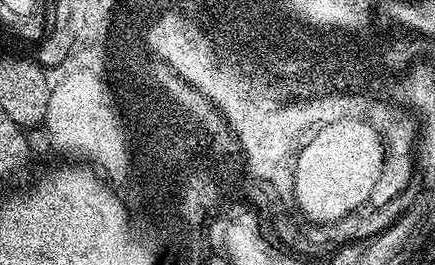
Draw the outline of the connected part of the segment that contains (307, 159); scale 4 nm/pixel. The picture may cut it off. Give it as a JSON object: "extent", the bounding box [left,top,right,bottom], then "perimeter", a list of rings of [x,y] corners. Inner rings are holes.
{"extent":[292,117,385,224],"perimeter":[[[352,117],[335,120],[298,153],[297,164],[293,168],[292,202],[306,215],[308,222],[336,224],[338,219],[352,216],[356,207],[366,206],[367,196],[379,180],[385,166],[385,147],[376,129],[364,118]]]}

